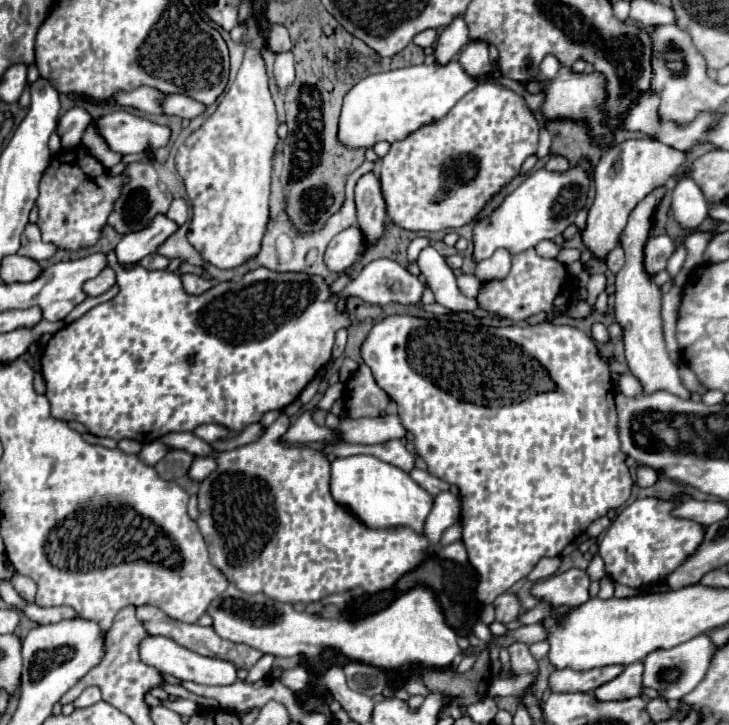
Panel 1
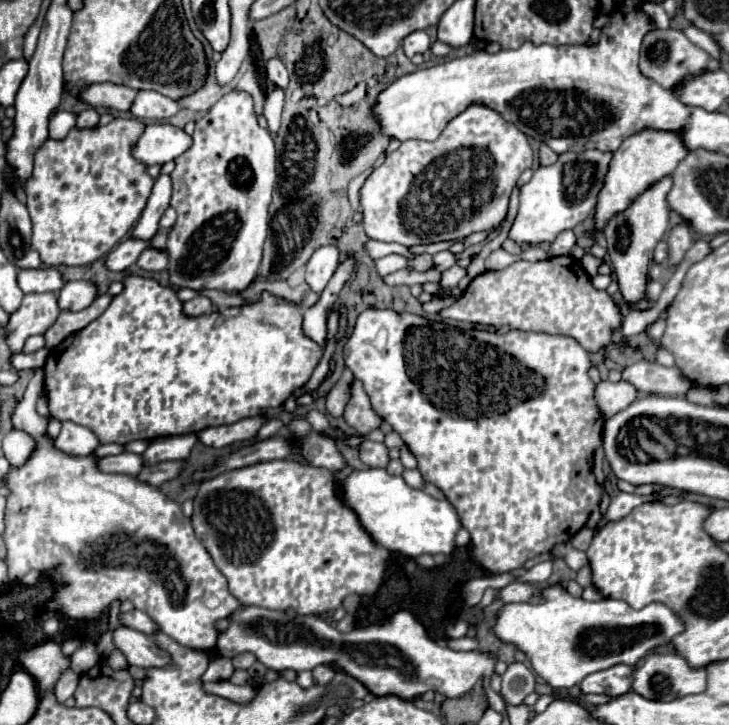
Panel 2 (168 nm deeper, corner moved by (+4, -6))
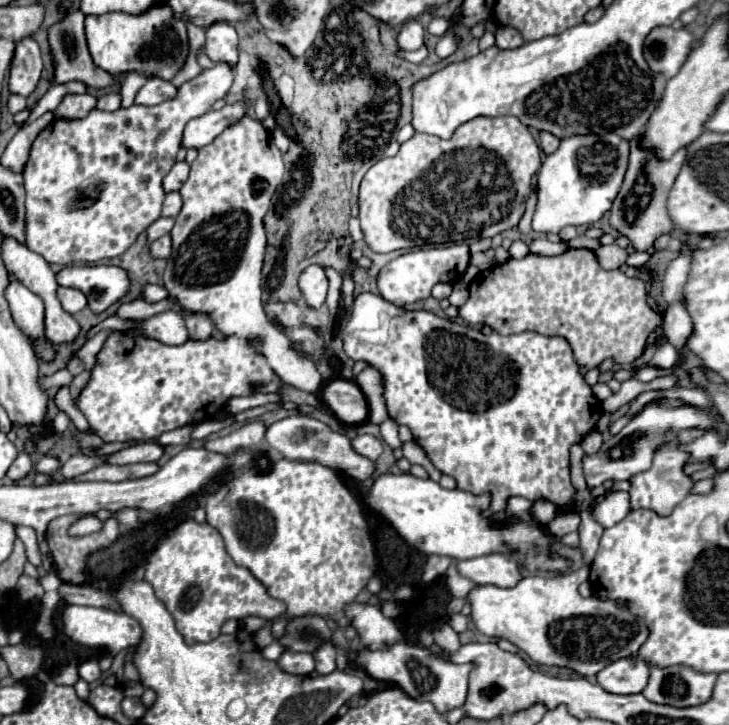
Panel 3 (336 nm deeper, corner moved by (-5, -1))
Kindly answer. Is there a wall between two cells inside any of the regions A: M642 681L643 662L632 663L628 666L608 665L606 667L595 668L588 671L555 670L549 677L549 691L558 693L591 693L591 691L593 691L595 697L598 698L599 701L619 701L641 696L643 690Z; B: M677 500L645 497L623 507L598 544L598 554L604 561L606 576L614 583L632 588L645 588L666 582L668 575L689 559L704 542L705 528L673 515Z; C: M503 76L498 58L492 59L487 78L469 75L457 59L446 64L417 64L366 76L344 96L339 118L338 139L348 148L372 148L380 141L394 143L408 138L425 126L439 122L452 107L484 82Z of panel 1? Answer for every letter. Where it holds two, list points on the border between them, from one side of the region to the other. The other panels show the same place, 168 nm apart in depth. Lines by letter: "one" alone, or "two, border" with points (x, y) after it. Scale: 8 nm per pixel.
A: two, border (625, 666), (623, 671), (612, 680), (598, 686), (593, 691)
B: one
C: one

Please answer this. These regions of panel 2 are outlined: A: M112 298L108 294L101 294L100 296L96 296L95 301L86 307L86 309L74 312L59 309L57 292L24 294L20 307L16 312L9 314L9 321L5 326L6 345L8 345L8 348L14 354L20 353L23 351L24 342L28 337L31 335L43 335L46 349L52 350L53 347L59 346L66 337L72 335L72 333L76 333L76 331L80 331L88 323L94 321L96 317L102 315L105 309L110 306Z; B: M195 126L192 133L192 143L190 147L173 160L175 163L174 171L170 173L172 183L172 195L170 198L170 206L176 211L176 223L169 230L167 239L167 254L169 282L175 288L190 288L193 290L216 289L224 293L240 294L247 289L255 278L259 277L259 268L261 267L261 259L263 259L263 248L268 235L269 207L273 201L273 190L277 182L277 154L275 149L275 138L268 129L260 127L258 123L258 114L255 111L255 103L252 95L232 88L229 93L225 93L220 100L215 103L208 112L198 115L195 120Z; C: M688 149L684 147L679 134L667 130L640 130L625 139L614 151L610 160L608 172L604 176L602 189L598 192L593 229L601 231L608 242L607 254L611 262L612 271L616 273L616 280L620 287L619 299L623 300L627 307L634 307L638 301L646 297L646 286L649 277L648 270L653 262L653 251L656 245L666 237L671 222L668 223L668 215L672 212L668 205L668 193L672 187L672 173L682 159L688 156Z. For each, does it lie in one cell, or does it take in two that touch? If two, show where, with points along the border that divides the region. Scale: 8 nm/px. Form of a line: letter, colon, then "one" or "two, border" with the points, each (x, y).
A: two, border (61, 310), (52, 323), (43, 335)
B: one
C: two, border (670, 176), (663, 176), (649, 185), (626, 208), (612, 216), (604, 225), (602, 231)

